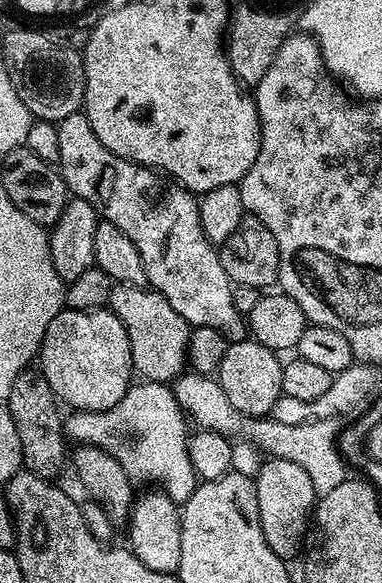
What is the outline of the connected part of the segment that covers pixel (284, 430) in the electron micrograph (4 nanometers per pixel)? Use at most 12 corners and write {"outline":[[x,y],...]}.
{"outline":[[187,371],[173,396],[200,430],[303,467],[316,496],[347,477],[336,420],[282,425],[241,413]]}

